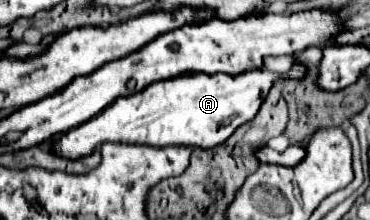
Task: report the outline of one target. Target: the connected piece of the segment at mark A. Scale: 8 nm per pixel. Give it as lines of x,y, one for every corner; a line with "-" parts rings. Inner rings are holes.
293,61
287,73
273,73
269,69
253,69
239,75
183,75
177,79
157,81
139,91
137,95
127,95
115,99
105,111
93,119
69,129
51,143
51,151
63,159
83,159
91,155
103,143
133,143
133,145
151,145
151,147
199,147
211,149
221,145
233,135
233,131
251,121
261,103
265,101
269,89
275,81
283,79
305,79
307,67
299,61

